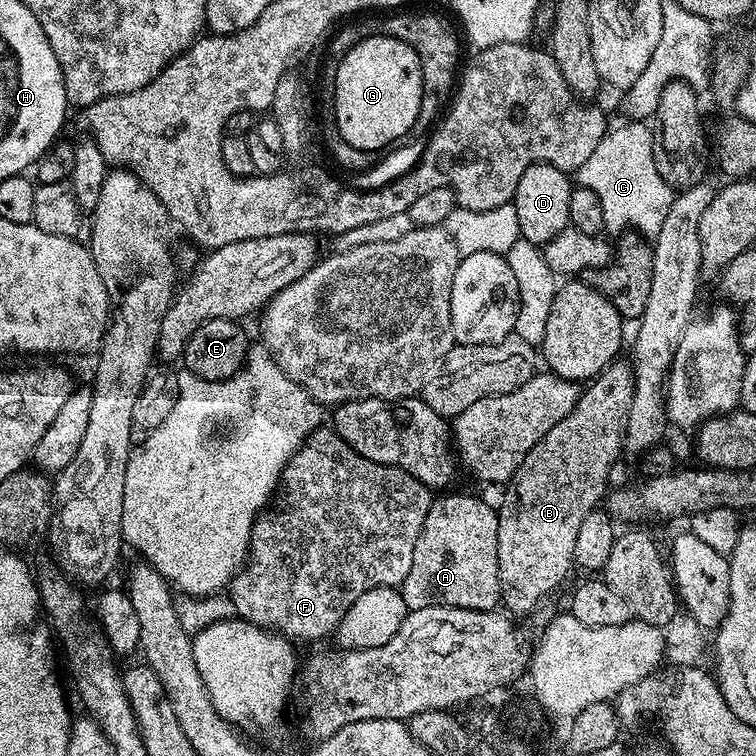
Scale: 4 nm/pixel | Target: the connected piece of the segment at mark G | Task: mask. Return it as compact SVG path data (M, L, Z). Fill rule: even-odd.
M371 36L354 46L336 68L330 97L338 134L358 150L379 153L414 126L422 105L423 78L419 54L406 42L389 36Z

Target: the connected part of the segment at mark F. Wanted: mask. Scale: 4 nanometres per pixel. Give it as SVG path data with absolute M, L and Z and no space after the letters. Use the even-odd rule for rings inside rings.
M331 426L315 428L304 440L304 445L292 455L290 462L284 467L282 494L283 492L285 508L280 508L277 512L265 511L257 516L254 522L247 561L244 567L232 577L230 603L239 619L246 620L249 624L256 624L259 628L275 630L281 636L287 636L293 641L331 637L342 622L346 610L350 610L350 606L354 606L354 602L358 602L358 598L362 598L366 590L396 588L406 578L406 574L410 574L410 566L414 562L414 542L418 542L422 522L426 522L426 514L430 510L434 496L425 484L418 482L418 478L406 474L400 468L379 464L370 458L362 458L362 454L353 450L352 445L347 444Z

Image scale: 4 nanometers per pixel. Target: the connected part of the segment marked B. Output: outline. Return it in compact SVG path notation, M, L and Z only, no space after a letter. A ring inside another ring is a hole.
M617 358L593 376L581 391L574 410L546 434L526 454L522 466L512 475L503 489L504 501L498 504L498 578L500 598L509 613L532 612L547 592L552 592L574 568L574 544L579 527L586 516L598 508L609 491L608 475L612 463L626 448L626 433L630 418L630 402L634 402L634 374L627 359Z

